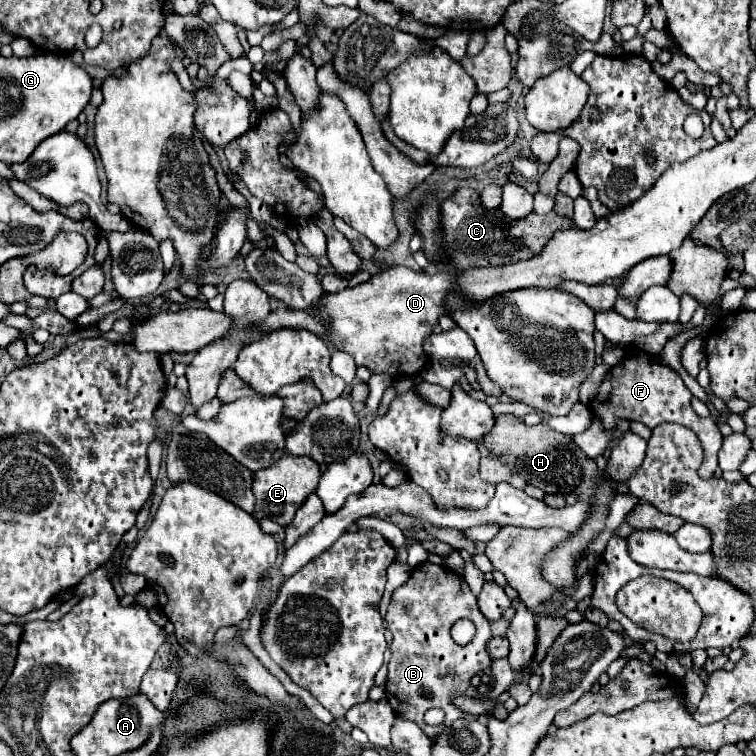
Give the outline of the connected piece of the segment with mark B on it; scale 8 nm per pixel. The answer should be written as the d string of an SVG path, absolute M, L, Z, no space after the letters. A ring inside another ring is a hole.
M429 561L417 565L413 569L409 581L393 593L385 621L393 635L389 681L385 687L387 701L391 703L391 707L397 715L401 715L409 721L415 721L433 739L451 721L463 717L463 713L451 705L453 693L479 697L479 691L473 689L471 679L475 675L479 675L481 671L489 669L489 663L491 663L491 659L485 651L485 643L491 639L489 621L485 621L485 617L481 617L477 599L475 599L473 591L469 589L467 581L461 575L457 575L455 571L451 571L443 565L429 563ZM403 603L409 603L411 609L403 611ZM461 617L471 619L477 627L473 641L465 647L457 645L449 633L453 623ZM427 693L431 693L433 697L429 699ZM433 707L439 707L445 711L445 725L429 727L425 723L423 717Z

